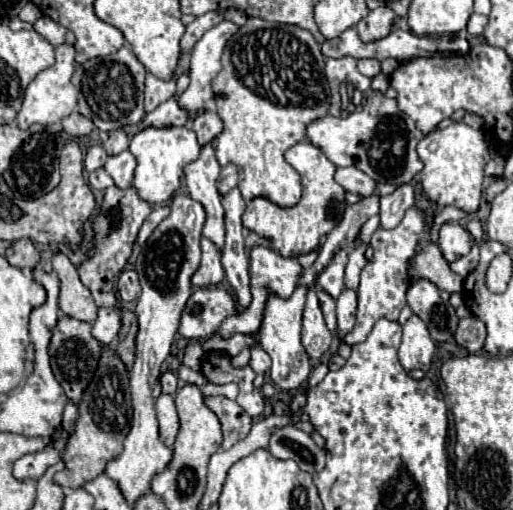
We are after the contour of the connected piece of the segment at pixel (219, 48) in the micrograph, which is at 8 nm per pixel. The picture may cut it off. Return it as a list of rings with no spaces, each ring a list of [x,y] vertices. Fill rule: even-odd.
[[[223,20],[221,24],[217,24],[215,28],[211,28],[209,32],[203,34],[203,38],[195,44],[193,52],[191,52],[191,64],[189,64],[189,86],[185,88],[185,92],[177,98],[177,104],[179,108],[183,108],[187,112],[187,118],[189,120],[195,120],[195,116],[199,112],[205,110],[205,104],[209,100],[215,100],[217,96],[223,96],[223,94],[217,94],[213,88],[211,88],[211,82],[213,78],[221,72],[221,54],[223,54],[223,48],[227,44],[227,40],[237,32],[237,26],[233,22],[227,22]]]

